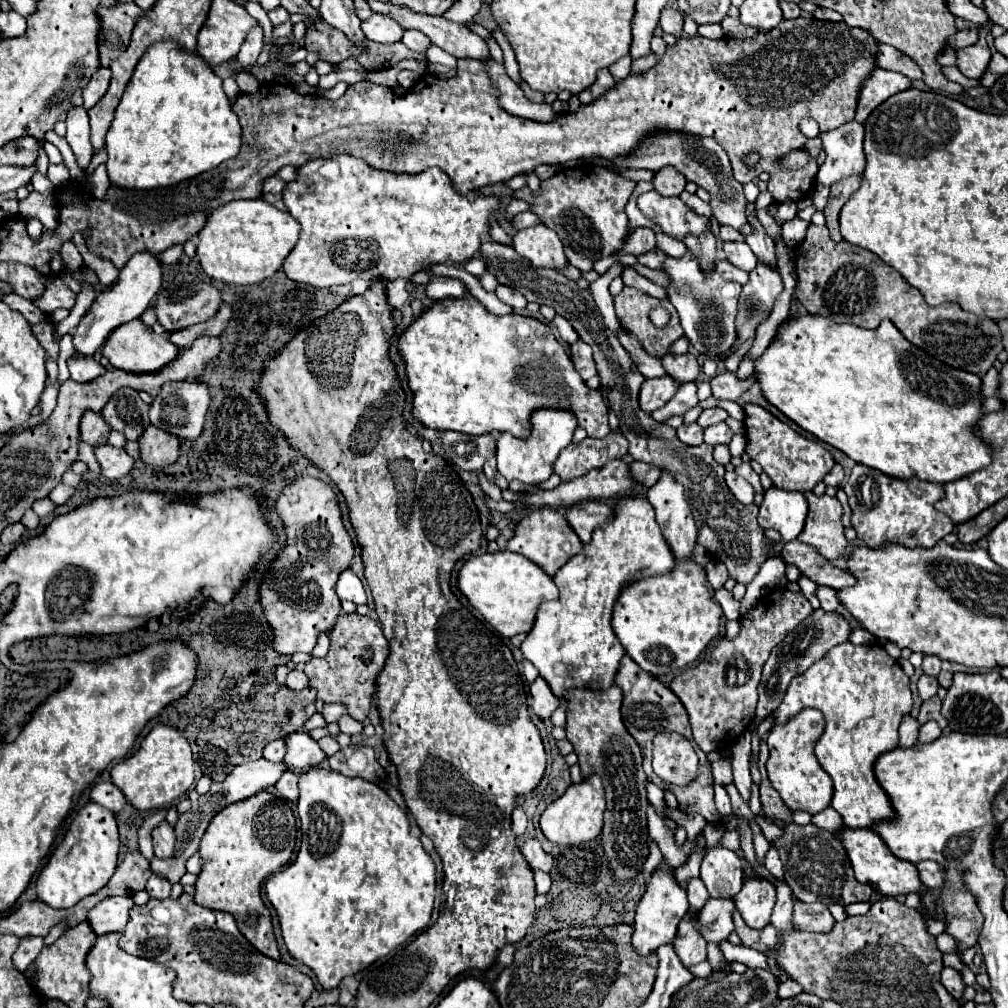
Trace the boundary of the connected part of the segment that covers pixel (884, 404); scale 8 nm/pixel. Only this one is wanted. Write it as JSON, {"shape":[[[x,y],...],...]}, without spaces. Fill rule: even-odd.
{"shape":[[[794,316],[788,318],[786,322],[782,322],[776,330],[774,340],[770,342],[770,346],[766,348],[766,352],[754,360],[754,374],[756,374],[756,382],[760,384],[762,396],[776,406],[784,416],[788,416],[792,422],[796,422],[802,430],[810,432],[812,436],[816,436],[818,440],[842,450],[848,458],[852,458],[858,464],[866,464],[870,468],[876,468],[888,476],[894,478],[920,478],[920,480],[928,480],[928,482],[950,482],[950,480],[958,480],[962,476],[968,476],[984,466],[988,466],[988,462],[992,460],[992,452],[990,446],[984,444],[976,434],[974,434],[974,426],[982,416],[982,398],[980,398],[980,376],[976,374],[968,374],[964,370],[956,370],[950,366],[944,366],[940,360],[928,356],[926,352],[922,352],[920,348],[912,346],[898,330],[896,326],[892,326],[890,320],[882,320],[880,326],[876,330],[866,330],[866,328],[858,328],[854,324],[836,324],[830,318],[824,316]]]}

